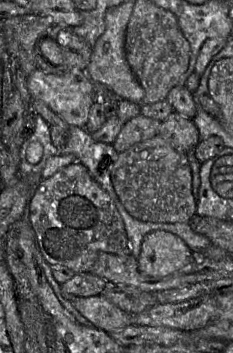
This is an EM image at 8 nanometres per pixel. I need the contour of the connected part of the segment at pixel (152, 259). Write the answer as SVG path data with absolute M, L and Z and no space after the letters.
M157 230L144 237L138 264L146 276L164 278L180 271L195 259L196 255L179 236Z

